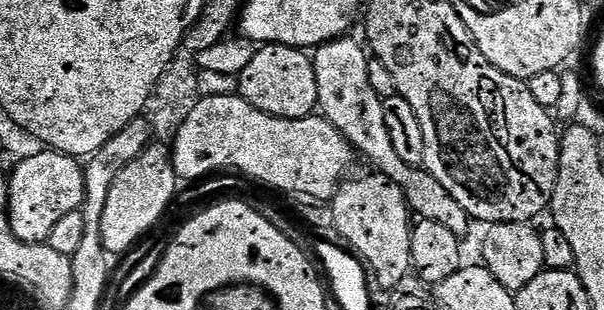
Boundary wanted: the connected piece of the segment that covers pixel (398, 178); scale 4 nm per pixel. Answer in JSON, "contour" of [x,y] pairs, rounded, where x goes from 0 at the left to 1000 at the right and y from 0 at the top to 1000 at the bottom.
{"contour":[[[583,119],[560,123],[540,148],[523,152],[517,177],[522,219],[522,271],[525,274],[525,339],[530,365],[551,403],[593,500],[618,523],[619,552],[629,555],[644,584],[652,587],[671,623],[671,648],[677,655],[679,681],[695,697],[705,716],[725,716],[733,735],[747,735],[762,771],[772,765],[780,706],[776,687],[720,581],[702,542],[675,535],[654,490],[647,465],[647,439],[641,429],[641,400],[634,390],[634,319],[614,284],[611,255],[613,177],[606,152],[583,135]]]}

